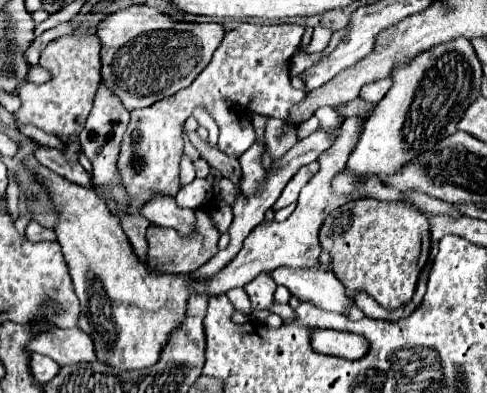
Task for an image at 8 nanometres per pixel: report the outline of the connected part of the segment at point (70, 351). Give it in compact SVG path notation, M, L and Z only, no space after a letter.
M58 329L38 335L28 343L28 351L42 353L58 361L60 365L96 361L94 341L82 329Z

